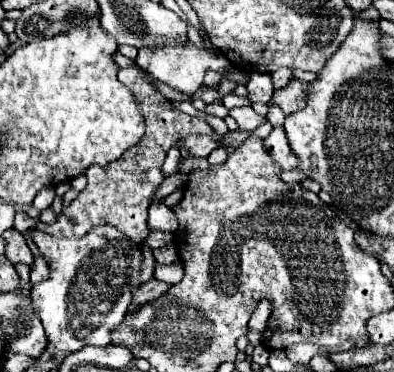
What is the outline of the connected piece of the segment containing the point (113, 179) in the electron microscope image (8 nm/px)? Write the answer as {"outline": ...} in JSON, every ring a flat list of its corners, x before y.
{"outline":[[137,65,127,67,127,69,119,69,119,81,131,89,131,93,135,97,135,103,137,103,137,107,139,107,139,111,145,119,145,135,141,137,141,141,135,147,125,151,117,161,109,163,107,167,93,165,93,167,87,169,87,173,85,173,87,175,87,187,71,201,71,205,57,217,57,221,53,225,43,225,41,223,41,227,51,227,53,235,57,235,57,237,83,237,97,225,113,225,119,231,123,231,123,235,127,235,135,245,139,245,149,235,147,209,151,205,153,193,157,191,157,187,165,179,161,167,163,167,167,151,175,145,177,139,185,139,187,135,213,135,219,145,237,149,251,135,257,137,257,139,265,139,273,129,273,125,269,121,265,121,255,131,227,131,225,135,219,135,219,133,213,131,213,127,205,119,191,117,191,115,185,115,179,109,175,109,145,79,145,75,147,73,143,73]]}

